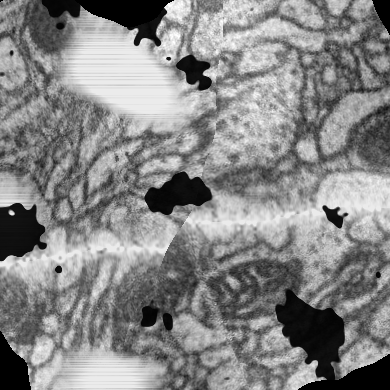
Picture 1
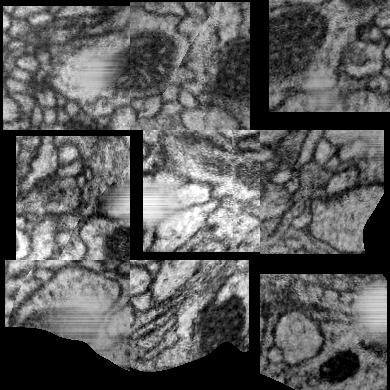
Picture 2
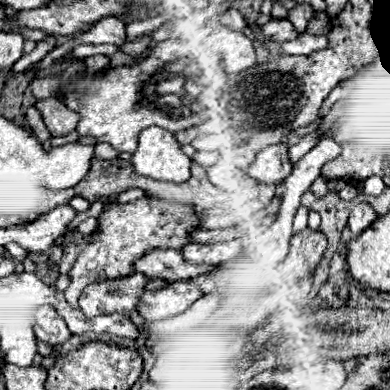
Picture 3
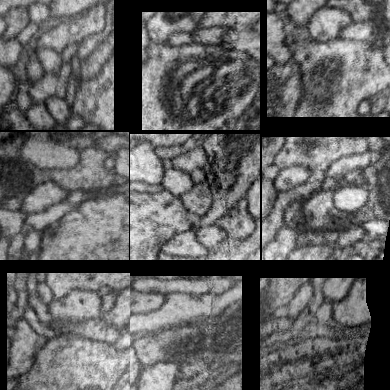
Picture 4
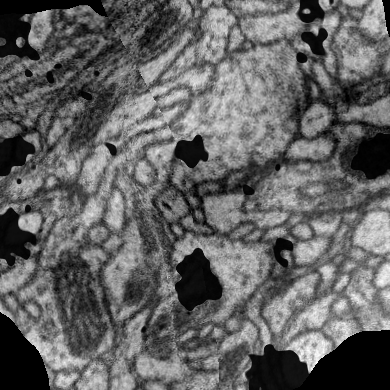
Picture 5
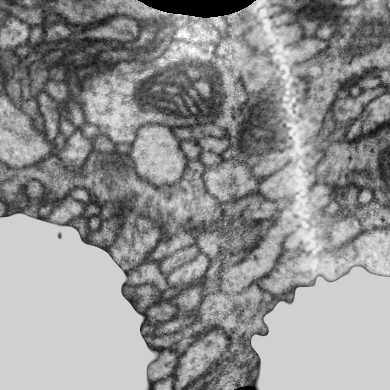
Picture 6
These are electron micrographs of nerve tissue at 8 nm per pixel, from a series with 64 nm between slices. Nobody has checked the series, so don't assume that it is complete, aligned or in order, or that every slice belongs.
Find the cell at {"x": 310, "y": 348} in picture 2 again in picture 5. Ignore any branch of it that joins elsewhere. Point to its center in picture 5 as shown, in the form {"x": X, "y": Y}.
{"x": 39, "y": 27}

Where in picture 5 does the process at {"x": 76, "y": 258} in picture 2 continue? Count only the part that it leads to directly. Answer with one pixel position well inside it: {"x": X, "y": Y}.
{"x": 246, "y": 114}

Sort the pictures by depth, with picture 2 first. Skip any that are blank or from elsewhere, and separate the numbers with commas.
2, 6, 3, 1, 4, 5

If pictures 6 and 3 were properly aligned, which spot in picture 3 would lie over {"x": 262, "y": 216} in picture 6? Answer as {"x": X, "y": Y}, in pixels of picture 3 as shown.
{"x": 268, "y": 194}

